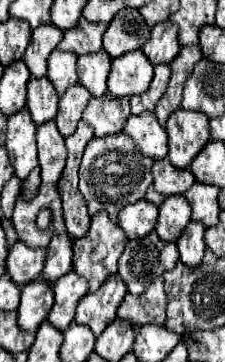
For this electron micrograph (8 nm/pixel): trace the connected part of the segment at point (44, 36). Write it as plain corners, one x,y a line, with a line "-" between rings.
44,24
44,26
38,26
32,30
32,42
22,58
22,62
28,66
32,78
46,76
46,58
58,46
62,36
64,36
64,32
52,24

